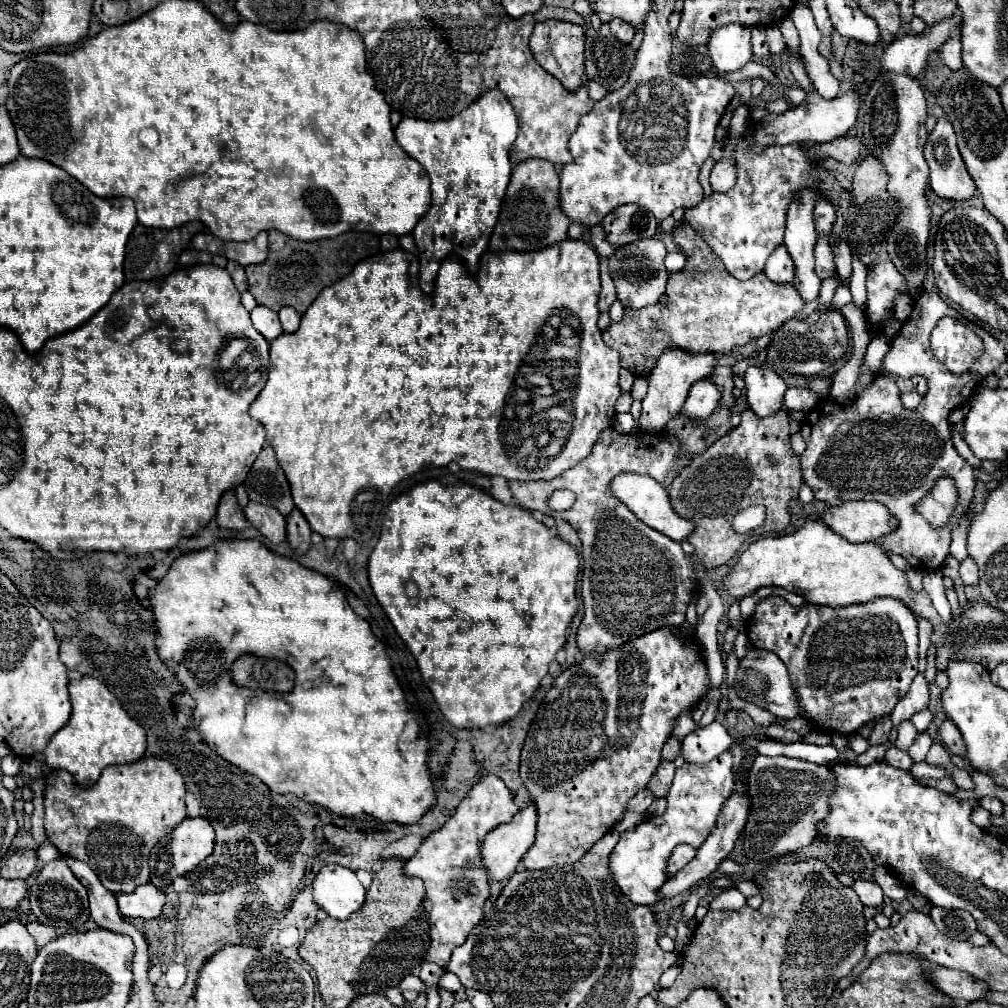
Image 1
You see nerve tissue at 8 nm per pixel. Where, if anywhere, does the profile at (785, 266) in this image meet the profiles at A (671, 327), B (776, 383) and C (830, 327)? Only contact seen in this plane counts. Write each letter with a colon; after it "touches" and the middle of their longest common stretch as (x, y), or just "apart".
A: touches (775, 282)
B: apart
C: apart

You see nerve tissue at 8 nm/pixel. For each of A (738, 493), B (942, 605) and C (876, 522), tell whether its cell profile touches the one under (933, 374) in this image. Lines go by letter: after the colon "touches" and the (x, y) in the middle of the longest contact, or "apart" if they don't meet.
A: touches (800, 469)
B: touches (930, 569)
C: touches (877, 502)

